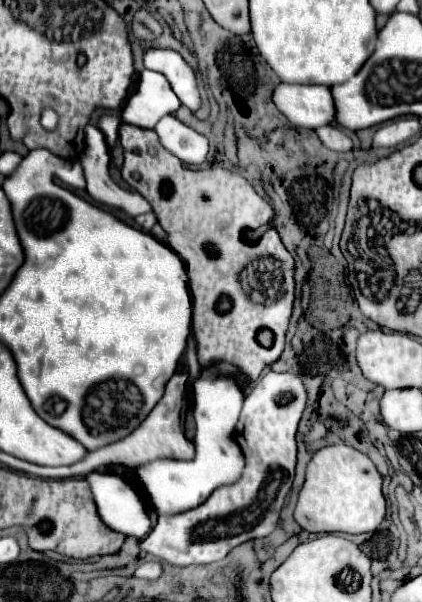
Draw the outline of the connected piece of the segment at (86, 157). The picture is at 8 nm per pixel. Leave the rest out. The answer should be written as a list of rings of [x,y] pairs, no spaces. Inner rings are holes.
[[[85,126],[85,149],[79,157],[87,176],[87,192],[95,202],[123,210],[131,218],[151,212],[151,206],[137,192],[123,190],[111,180],[109,150],[99,128]]]

